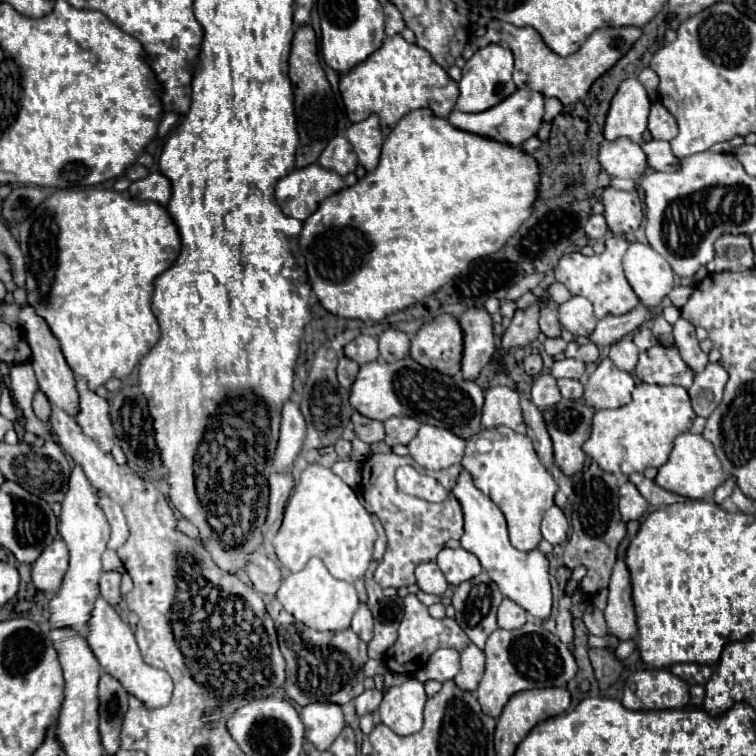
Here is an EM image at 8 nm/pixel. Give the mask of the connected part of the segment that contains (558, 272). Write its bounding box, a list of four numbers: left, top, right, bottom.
[555,237,639,319]

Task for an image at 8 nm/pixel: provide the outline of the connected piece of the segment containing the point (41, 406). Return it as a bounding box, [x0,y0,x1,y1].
[33,391,51,431]

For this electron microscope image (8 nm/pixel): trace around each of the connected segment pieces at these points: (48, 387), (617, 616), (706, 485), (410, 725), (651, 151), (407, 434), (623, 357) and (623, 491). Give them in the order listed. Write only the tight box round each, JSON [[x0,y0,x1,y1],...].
[[19,305,79,417],[605,559,637,641],[655,433,729,499],[379,677,427,735],[641,139,679,171],[385,417,419,447],[609,337,639,373],[619,481,647,523]]

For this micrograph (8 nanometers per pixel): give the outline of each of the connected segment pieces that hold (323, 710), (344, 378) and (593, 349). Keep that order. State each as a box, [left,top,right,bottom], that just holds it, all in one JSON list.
[[301,701,345,749],[337,357,359,389],[565,339,599,363]]

